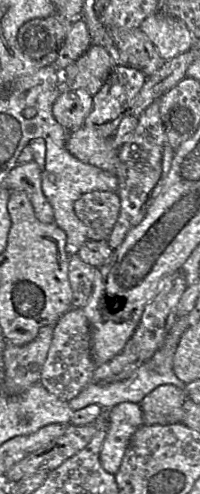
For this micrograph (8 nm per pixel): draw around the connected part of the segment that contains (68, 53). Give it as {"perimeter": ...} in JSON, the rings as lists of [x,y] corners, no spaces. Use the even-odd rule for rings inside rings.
{"perimeter":[[[76,19],[71,23],[66,39],[55,60],[60,72],[78,60],[92,45],[91,37],[84,20]]]}

